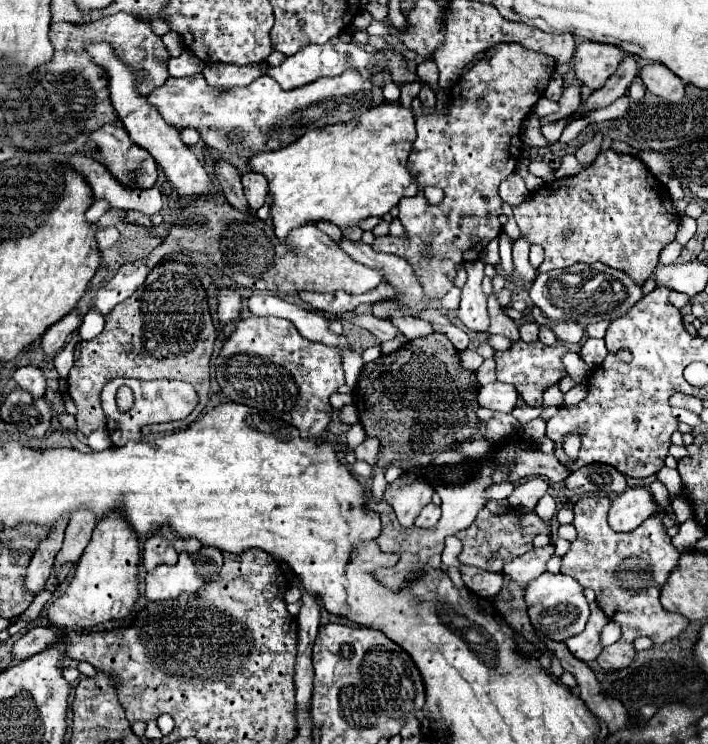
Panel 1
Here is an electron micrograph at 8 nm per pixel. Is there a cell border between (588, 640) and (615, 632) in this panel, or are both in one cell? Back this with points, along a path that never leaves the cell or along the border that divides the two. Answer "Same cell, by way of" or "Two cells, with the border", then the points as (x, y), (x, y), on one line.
Two cells, with the border (604, 647), (604, 645), (601, 643), (600, 636), (602, 630), (605, 628), (605, 625), (608, 625), (610, 623), (610, 620)

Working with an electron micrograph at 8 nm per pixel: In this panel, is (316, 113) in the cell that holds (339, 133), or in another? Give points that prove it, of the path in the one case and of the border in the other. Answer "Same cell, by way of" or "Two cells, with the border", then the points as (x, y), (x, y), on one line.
Two cells, with the border (291, 144), (298, 141), (298, 138), (301, 138), (307, 131), (353, 120), (355, 117), (361, 116), (361, 113), (366, 113), (371, 109)

